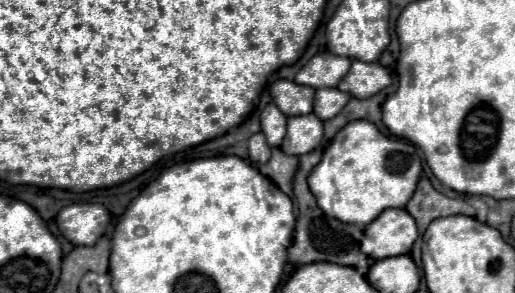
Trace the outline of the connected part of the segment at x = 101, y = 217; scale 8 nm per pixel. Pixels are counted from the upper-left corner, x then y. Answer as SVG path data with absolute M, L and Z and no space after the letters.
M70 204L56 216L56 224L68 242L94 246L106 232L110 212L102 204Z

